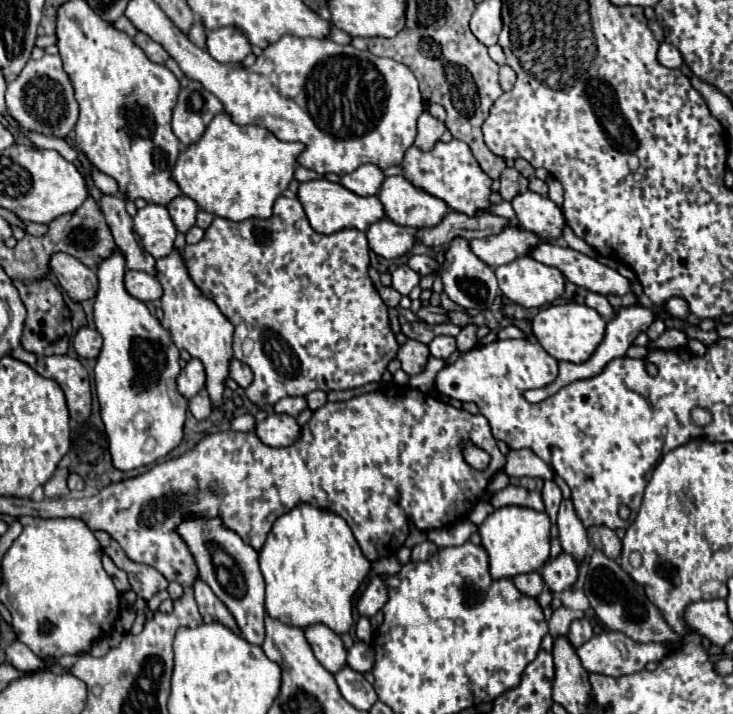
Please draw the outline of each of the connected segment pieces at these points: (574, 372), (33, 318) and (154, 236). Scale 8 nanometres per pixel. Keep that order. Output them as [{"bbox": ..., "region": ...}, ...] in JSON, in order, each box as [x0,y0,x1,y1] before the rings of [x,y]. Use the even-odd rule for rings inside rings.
[{"bbox":[551,304,653,390],"region":[[[633,304],[629,308],[619,308],[617,310],[617,316],[607,324],[607,332],[605,332],[605,338],[603,342],[599,344],[599,348],[593,352],[593,356],[583,362],[583,364],[571,364],[571,362],[559,362],[559,376],[557,380],[551,384],[553,390],[559,390],[571,382],[577,382],[577,380],[585,380],[585,378],[593,378],[597,374],[601,374],[601,370],[613,360],[613,358],[623,358],[627,348],[633,344],[633,340],[637,338],[639,332],[647,330],[649,324],[653,322],[653,312],[645,306],[639,306],[639,304]]]},{"bbox":[15,278,73,356],"region":[[[45,278],[39,282],[33,282],[29,286],[21,284],[15,280],[15,286],[21,294],[21,300],[27,308],[27,320],[25,320],[25,330],[23,330],[23,338],[21,344],[25,350],[33,352],[35,356],[57,356],[57,354],[67,354],[69,348],[69,338],[73,334],[71,328],[71,312],[67,308],[67,304],[63,302],[61,292]]]},{"bbox":[135,204,177,258],"region":[[[147,204],[137,212],[135,232],[139,234],[143,248],[155,258],[165,258],[173,252],[173,242],[177,236],[175,224],[165,206]]]}]

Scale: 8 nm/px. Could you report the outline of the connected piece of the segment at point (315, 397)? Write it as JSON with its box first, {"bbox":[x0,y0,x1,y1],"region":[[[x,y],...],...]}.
{"bbox":[305,390,327,410],"region":[[[313,390],[305,398],[307,398],[307,404],[309,404],[309,410],[317,410],[327,402],[327,394],[321,392],[321,390]]]}

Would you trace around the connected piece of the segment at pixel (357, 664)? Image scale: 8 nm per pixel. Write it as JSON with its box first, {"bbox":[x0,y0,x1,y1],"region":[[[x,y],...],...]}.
{"bbox":[347,642,375,672],"region":[[[355,642],[353,648],[347,652],[347,664],[355,672],[371,672],[375,662],[375,650],[367,642]]]}

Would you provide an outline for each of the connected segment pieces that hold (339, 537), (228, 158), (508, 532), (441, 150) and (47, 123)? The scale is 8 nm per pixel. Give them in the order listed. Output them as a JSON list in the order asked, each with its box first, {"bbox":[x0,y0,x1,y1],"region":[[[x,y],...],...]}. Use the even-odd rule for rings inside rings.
[{"bbox":[259,504,371,634],"region":[[[301,504],[293,508],[291,512],[283,514],[273,530],[267,536],[267,542],[263,550],[259,552],[259,564],[261,572],[267,584],[267,594],[265,594],[265,610],[273,620],[285,622],[287,626],[297,626],[297,628],[309,628],[315,624],[325,624],[329,626],[335,634],[345,634],[353,626],[353,596],[359,590],[361,582],[371,570],[371,562],[363,556],[351,528],[347,522],[333,514],[319,510],[311,504]]]},{"bbox":[171,112,305,222],"region":[[[221,112],[213,118],[213,122],[203,132],[201,140],[187,146],[173,168],[171,178],[177,182],[181,192],[197,202],[197,206],[213,216],[221,216],[233,222],[249,220],[249,218],[269,218],[275,200],[287,190],[287,184],[293,178],[293,170],[297,166],[297,156],[305,146],[301,142],[281,142],[269,130],[261,126],[237,126],[231,118]]]},{"bbox":[481,506,549,580],"region":[[[523,506],[497,508],[481,526],[483,548],[489,554],[489,570],[495,580],[515,578],[517,574],[539,572],[549,560],[549,516]]]},{"bbox":[401,142,491,214],"region":[[[437,142],[431,150],[421,150],[415,144],[409,146],[405,152],[405,158],[401,162],[403,176],[419,190],[441,198],[451,210],[461,212],[461,214],[483,214],[491,206],[489,196],[491,196],[491,178],[483,172],[479,162],[473,158],[473,152],[465,142]]]},{"bbox":[5,54,79,138],"region":[[[45,54],[41,60],[29,60],[21,74],[9,82],[5,92],[5,104],[9,116],[17,120],[19,132],[23,134],[37,132],[43,136],[67,138],[79,118],[79,106],[73,96],[73,86],[57,54]]]}]

